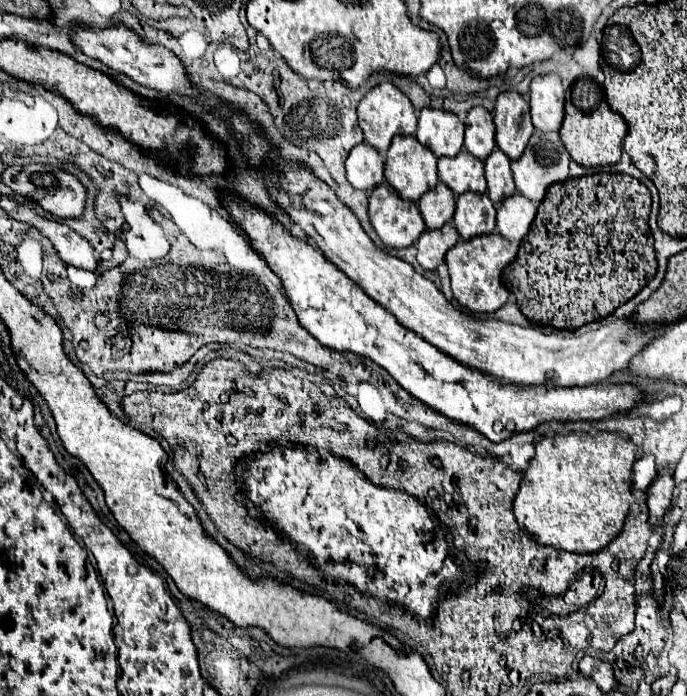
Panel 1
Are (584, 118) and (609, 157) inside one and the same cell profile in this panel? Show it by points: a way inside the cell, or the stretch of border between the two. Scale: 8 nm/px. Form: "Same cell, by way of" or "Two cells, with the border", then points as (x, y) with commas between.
Same cell, by way of (587, 142)

